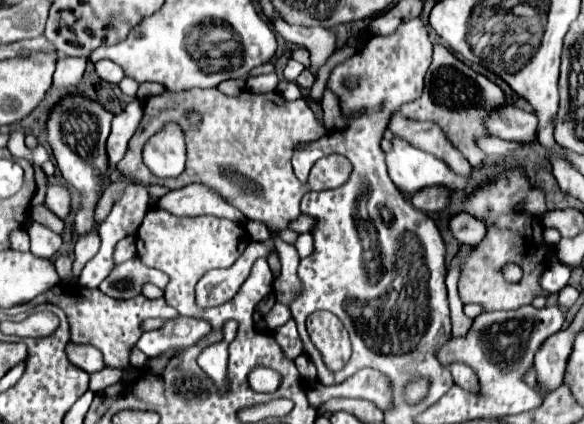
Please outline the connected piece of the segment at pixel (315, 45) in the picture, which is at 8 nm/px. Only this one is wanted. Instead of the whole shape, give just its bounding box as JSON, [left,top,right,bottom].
[272,17,336,77]

